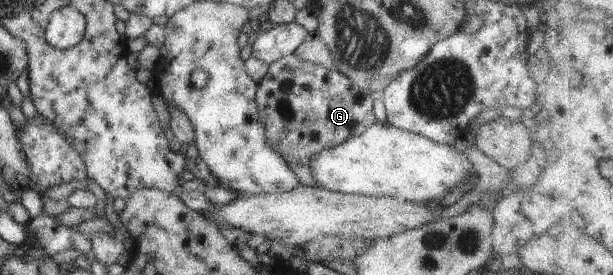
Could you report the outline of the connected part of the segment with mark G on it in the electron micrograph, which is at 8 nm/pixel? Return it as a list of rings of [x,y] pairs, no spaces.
[[[289,54],[267,66],[266,74],[257,82],[255,101],[266,142],[288,166],[300,162],[308,167],[312,154],[338,146],[375,123],[372,115],[374,99],[370,93],[359,89],[336,69],[326,70],[324,66],[304,62]]]

